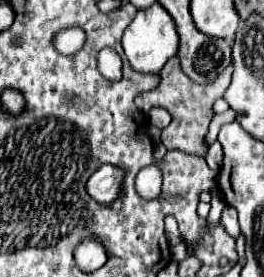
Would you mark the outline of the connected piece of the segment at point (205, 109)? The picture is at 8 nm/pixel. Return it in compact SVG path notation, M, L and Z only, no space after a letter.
M173 56L167 60L167 64L161 68L159 72L161 76L161 82L157 88L153 88L151 92L141 92L139 98L135 98L135 106L141 110L141 112L149 112L153 106L161 106L165 110L169 110L173 122L163 130L163 136L161 136L161 142L167 150L181 150L181 152L187 152L191 156L199 156L199 158L205 158L207 156L207 142L205 142L205 136L207 136L207 130L209 130L209 122L211 122L211 114L213 114L213 102L217 98L221 98L225 94L225 90L229 88L229 82L231 82L231 68L225 70L215 82L211 84L195 84L189 76L183 74L183 70L179 68L179 58Z

